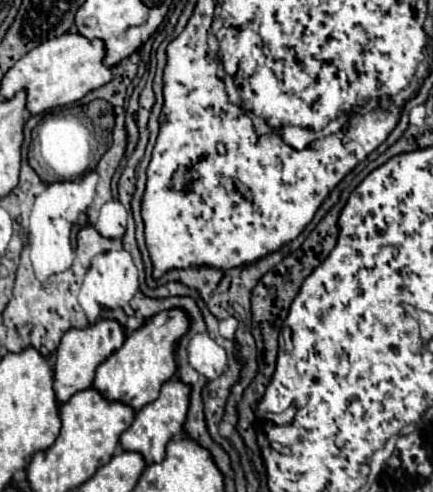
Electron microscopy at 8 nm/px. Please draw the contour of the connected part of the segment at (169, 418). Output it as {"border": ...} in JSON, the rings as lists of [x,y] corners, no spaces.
{"border":[[[169,379],[161,387],[161,395],[155,401],[151,401],[149,405],[145,405],[143,409],[137,411],[135,421],[121,435],[121,447],[127,449],[127,451],[139,451],[147,463],[163,461],[167,441],[175,433],[183,431],[183,423],[185,423],[187,409],[189,409],[189,399],[191,399],[191,387],[183,381],[179,381],[179,379]]]}

